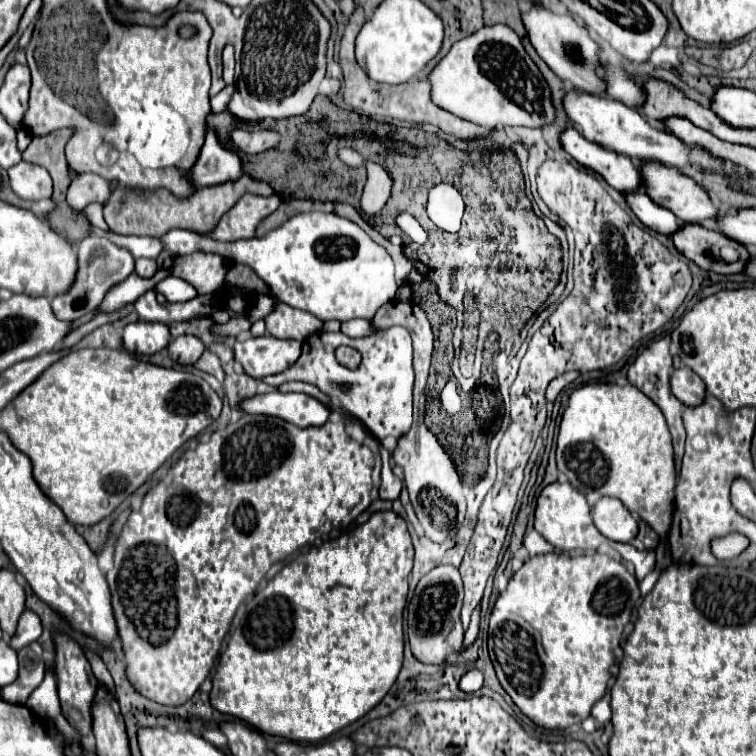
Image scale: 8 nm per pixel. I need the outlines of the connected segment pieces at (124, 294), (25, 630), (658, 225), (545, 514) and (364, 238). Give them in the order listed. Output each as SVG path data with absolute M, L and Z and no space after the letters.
M159 269L153 277L142 279L136 273L132 273L126 281L114 285L108 291L108 295L104 297L104 303L100 307L106 313L110 313L110 311L116 311L116 309L120 309L120 307L124 307L128 303L134 303L138 299L138 295L144 295L146 289L154 289L158 281L162 281L164 277L168 277L170 274L170 270L168 269Z
M26 609L26 611L22 613L20 621L18 621L18 629L16 629L14 637L10 639L10 647L14 647L14 649L18 651L18 649L30 645L32 641L36 641L36 639L40 637L40 633L42 633L40 617L38 617L34 611Z
M636 191L634 195L624 193L624 199L628 201L628 205L636 213L636 217L656 233L672 237L674 231L684 227L684 223L678 217L674 217L668 209L656 205L644 191Z
M568 481L552 483L552 485L544 487L544 491L538 497L534 527L546 541L550 541L554 547L558 547L562 551L590 549L590 547L596 549L602 543L608 543L608 539L602 533L598 533L598 529L592 523L586 497L582 493L578 493Z
M300 213L282 223L272 231L272 241L268 241L268 233L264 237L252 237L252 239L238 239L232 243L214 241L210 237L184 231L184 229L172 229L162 237L168 251L174 255L190 255L194 251L202 253L218 253L226 257L230 263L244 263L254 273L266 281L270 291L286 305L294 309L302 309L318 317L320 321L350 321L350 319L372 319L378 307L392 301L398 283L394 279L394 263L384 247L374 243L356 223L336 215L336 213Z

